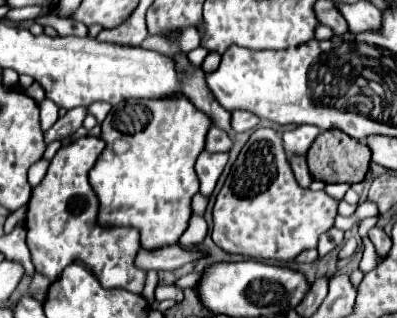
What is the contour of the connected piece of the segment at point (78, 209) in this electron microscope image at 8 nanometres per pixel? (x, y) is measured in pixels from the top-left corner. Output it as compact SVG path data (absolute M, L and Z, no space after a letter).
M87 135L75 143L63 145L57 151L57 155L51 159L47 175L33 189L29 199L29 211L25 217L27 245L31 249L37 273L45 275L51 283L61 277L67 265L81 261L95 273L103 287L125 287L141 293L147 271L135 265L135 255L141 247L137 231L127 227L105 231L97 225L97 197L87 181L87 173L103 149L105 143L99 137Z

